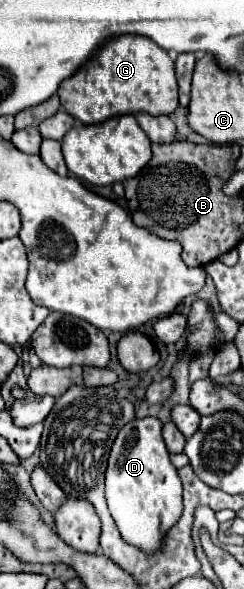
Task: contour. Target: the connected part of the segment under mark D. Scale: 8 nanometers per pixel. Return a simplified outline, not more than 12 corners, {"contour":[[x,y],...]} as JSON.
{"contour":[[156,417],[126,423],[108,457],[120,537],[152,555],[182,513]]}

